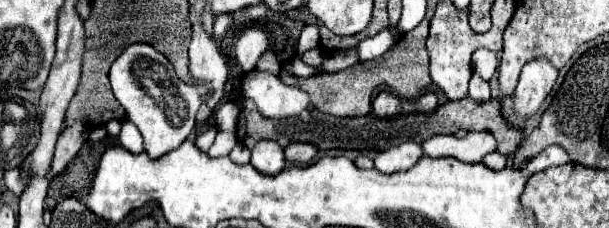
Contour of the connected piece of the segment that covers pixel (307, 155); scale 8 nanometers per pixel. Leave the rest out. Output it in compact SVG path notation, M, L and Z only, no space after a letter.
M292 143L286 149L286 159L292 163L308 163L316 155L316 147L310 143Z

